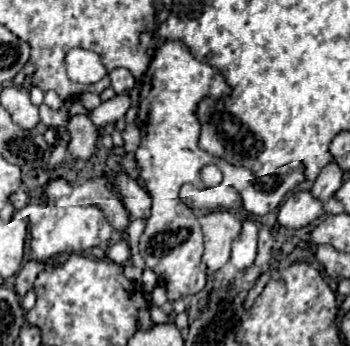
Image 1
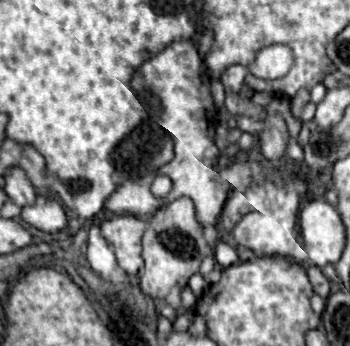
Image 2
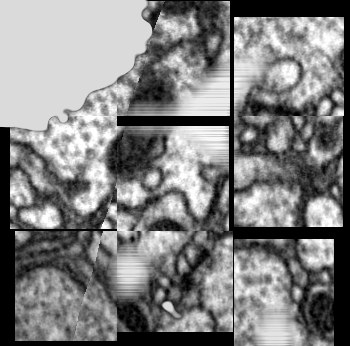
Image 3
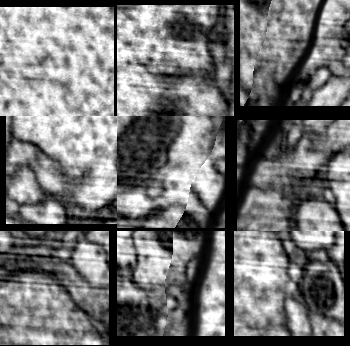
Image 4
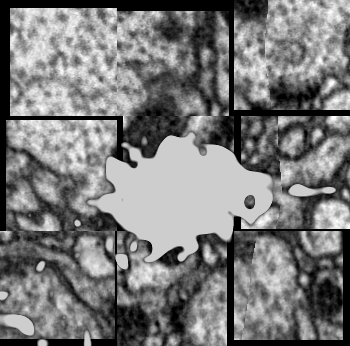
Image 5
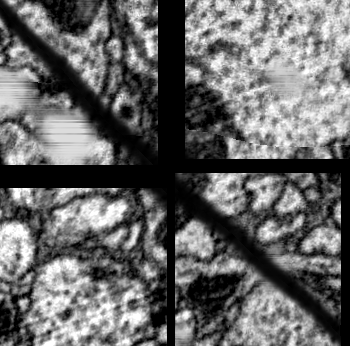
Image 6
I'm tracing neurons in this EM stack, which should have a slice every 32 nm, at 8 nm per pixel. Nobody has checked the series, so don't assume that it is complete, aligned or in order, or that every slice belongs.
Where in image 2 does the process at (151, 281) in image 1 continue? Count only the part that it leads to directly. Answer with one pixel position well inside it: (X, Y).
(198, 284)

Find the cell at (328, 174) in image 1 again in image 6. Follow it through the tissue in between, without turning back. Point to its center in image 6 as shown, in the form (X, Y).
(291, 202)

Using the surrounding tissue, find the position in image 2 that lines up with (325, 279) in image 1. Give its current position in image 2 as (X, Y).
(20, 282)

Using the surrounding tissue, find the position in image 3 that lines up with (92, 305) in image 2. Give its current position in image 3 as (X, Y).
(101, 282)

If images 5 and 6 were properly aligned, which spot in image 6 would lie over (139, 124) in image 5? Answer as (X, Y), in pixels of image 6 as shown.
(222, 121)

